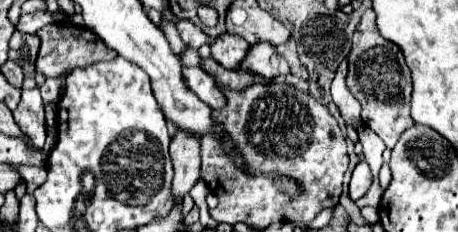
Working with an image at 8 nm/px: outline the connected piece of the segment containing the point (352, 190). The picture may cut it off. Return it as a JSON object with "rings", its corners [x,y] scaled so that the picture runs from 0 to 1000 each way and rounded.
{"rings":[[[784,698],[771,733],[771,759],[766,759],[766,784],[762,784],[762,836],[766,836],[766,862],[784,862],[788,845],[801,836],[810,802],[810,733],[806,733],[806,707],[801,698]]]}

